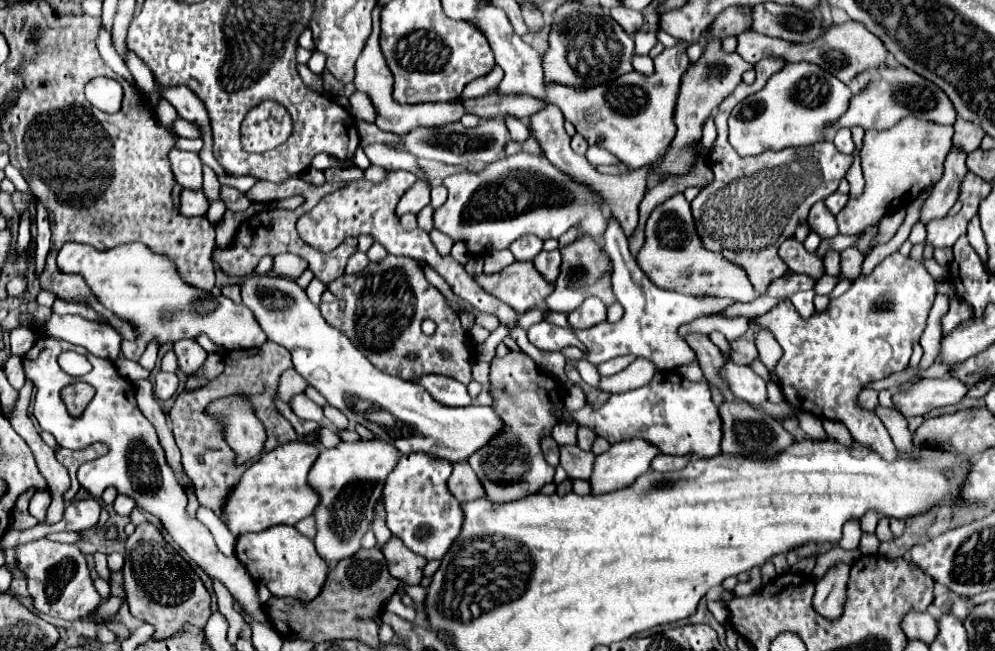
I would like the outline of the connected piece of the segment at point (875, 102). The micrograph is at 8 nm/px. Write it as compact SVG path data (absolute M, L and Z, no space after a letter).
M878 67L878 73L880 73L880 79L872 81L868 89L852 97L848 113L842 119L838 119L834 127L862 125L864 129L888 129L906 115L928 119L940 125L954 125L958 117L956 109L952 107L952 101L948 99L948 95L940 91L940 87L936 87L932 81L920 77L918 73L906 67L898 67L898 69Z

